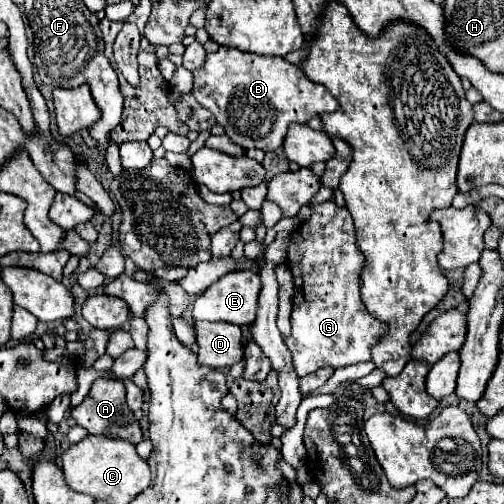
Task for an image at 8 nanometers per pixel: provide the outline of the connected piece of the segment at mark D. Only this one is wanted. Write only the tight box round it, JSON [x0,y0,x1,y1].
[196,322,244,368]

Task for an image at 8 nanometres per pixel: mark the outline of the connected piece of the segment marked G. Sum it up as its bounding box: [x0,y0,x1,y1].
[286,200,384,376]

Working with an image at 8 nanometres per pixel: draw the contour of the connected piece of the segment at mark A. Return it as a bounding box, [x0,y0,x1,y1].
[70,378,142,444]

